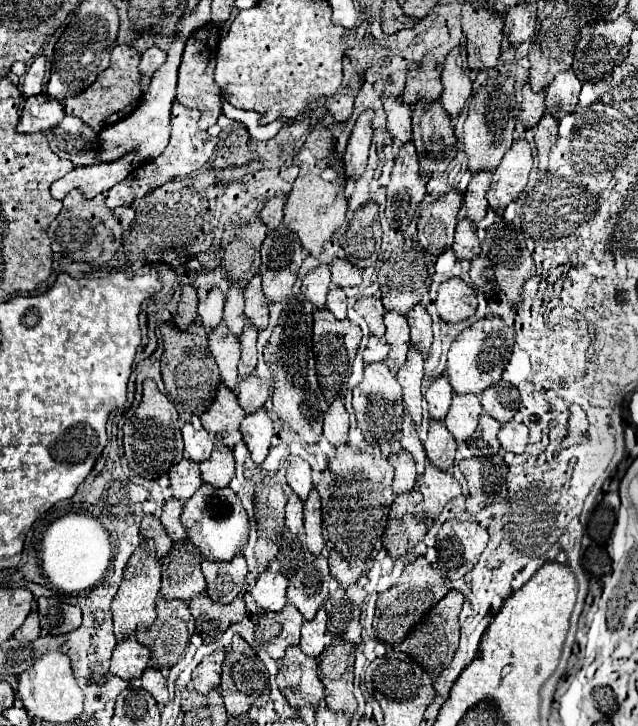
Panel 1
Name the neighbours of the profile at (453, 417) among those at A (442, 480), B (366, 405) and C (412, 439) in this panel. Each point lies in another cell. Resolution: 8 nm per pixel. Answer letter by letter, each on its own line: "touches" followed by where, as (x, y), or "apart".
A: apart
B: apart
C: apart

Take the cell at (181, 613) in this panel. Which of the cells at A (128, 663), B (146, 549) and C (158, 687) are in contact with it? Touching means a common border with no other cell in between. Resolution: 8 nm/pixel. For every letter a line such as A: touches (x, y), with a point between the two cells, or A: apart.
A: touches (144, 645)
B: touches (153, 621)
C: touches (155, 668)

